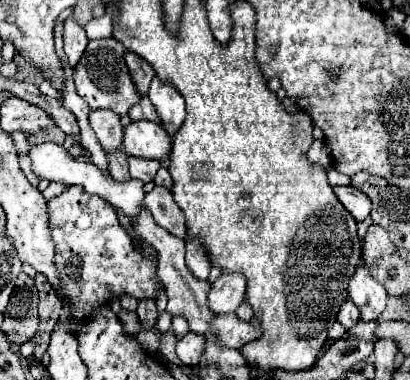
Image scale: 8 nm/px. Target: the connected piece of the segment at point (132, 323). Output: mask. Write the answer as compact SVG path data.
M122 310L119 315L119 319L123 323L124 332L132 337L135 337L140 329L137 314L135 314L135 312L127 312L127 310Z

